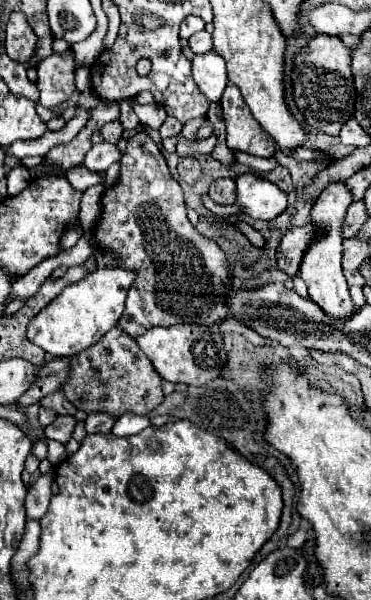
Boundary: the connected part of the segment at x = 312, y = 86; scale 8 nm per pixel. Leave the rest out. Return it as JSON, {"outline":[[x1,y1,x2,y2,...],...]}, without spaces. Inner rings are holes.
{"outline":[[317,35,309,41,309,47,305,47,293,63,293,73,291,73,291,81,293,81,293,95,295,95,295,103,299,107,299,111,305,117,307,127,311,129,319,129,327,135,337,135,341,131,341,127,353,117,353,103,355,103,355,87,353,87,353,75,351,75,351,55,349,49,341,43,339,37,331,37,331,35]]}

